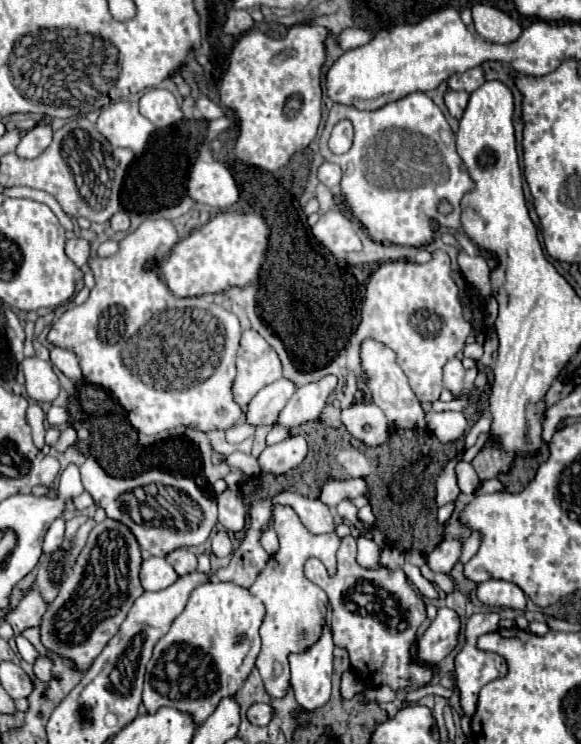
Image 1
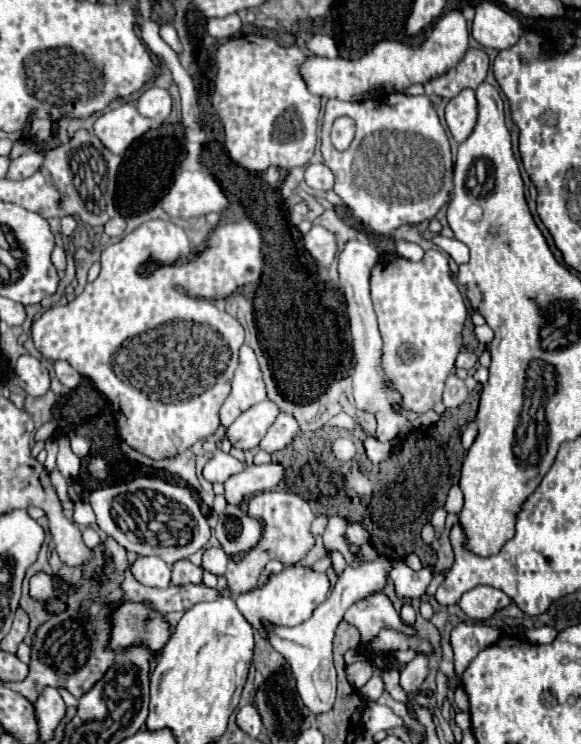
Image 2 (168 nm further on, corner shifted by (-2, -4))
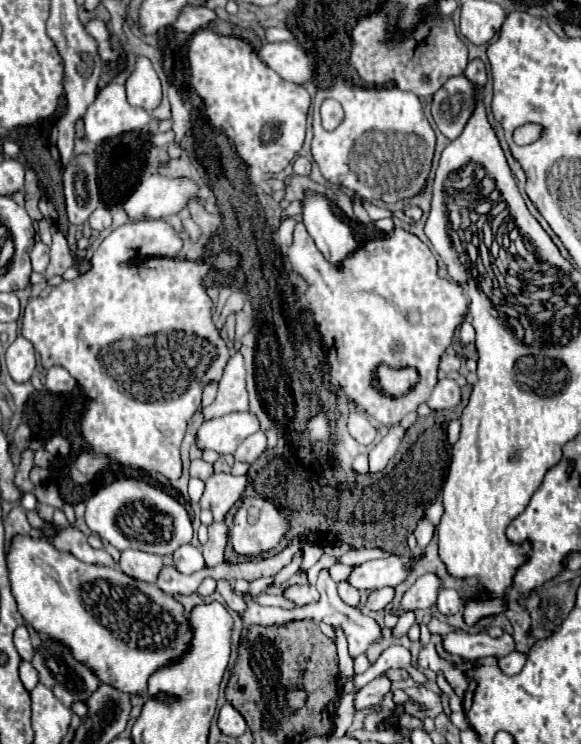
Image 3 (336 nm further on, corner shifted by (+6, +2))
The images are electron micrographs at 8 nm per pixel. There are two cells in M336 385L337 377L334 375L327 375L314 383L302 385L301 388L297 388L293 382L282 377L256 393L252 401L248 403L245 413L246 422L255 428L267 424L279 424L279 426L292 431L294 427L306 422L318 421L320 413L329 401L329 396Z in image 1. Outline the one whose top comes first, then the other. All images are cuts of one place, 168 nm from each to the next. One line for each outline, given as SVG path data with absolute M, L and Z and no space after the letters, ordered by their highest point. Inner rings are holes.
M327 375L321 380L297 388L278 415L275 424L292 431L294 427L306 422L318 421L320 413L329 401L329 396L336 385L337 377Z
M282 377L259 390L252 401L248 403L245 413L247 424L251 424L255 428L267 424L275 425L278 415L294 395L296 389L297 386L293 382Z

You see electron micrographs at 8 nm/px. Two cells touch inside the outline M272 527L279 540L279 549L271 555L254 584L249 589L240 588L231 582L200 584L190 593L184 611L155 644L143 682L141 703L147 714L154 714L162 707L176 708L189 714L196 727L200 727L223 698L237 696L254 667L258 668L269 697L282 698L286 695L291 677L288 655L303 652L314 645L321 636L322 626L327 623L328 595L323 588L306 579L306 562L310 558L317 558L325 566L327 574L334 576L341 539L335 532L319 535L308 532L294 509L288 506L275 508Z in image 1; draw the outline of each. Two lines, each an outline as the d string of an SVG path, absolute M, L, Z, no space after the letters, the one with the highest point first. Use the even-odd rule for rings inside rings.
M288 506L275 508L272 527L279 540L279 549L271 555L266 568L262 569L254 584L250 585L249 592L262 601L265 609L259 628L261 649L255 667L259 670L269 697L282 698L290 686L288 655L303 652L314 645L321 636L322 626L327 623L328 595L323 588L306 579L306 562L310 558L317 558L325 566L327 574L334 576L341 539L335 532L319 535L308 532L294 509Z
M231 582L202 583L194 588L184 611L170 625L170 629L155 644L146 665L143 682L142 704L147 714L154 714L162 707L171 707L189 714L196 727L208 719L223 698L235 697L255 667L261 649L259 628L265 616L264 604L252 596L249 589Z

